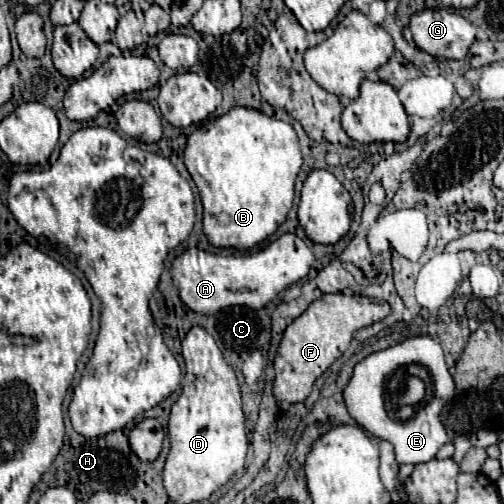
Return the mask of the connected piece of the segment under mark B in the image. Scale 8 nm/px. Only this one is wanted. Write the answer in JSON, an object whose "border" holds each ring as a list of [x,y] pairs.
{"border":[[[231,108],[219,118],[207,118],[189,136],[185,166],[199,190],[203,204],[203,234],[219,248],[251,248],[269,238],[287,218],[293,204],[293,186],[301,170],[301,150],[295,128],[253,108]]]}

